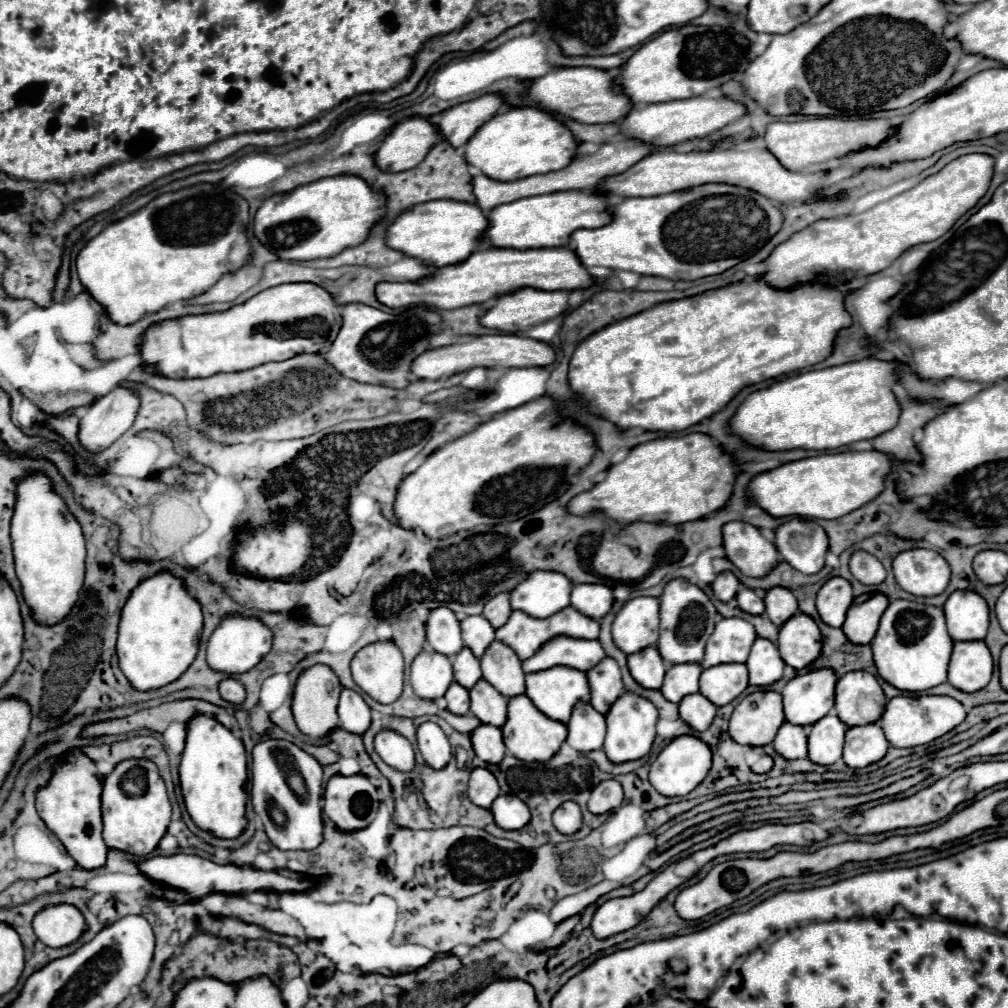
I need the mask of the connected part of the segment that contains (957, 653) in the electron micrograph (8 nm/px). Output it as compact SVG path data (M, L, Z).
M982 640L954 642L948 664L948 682L962 692L982 690L992 678L994 662Z

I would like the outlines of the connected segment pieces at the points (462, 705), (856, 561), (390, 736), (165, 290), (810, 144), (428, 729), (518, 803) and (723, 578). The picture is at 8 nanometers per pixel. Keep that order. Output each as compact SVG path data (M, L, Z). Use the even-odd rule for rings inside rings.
M452 682L444 698L446 698L446 702L448 702L448 710L450 710L452 714L466 716L466 714L470 712L470 696L468 696L468 690L462 688L460 684Z
M854 552L850 558L850 572L862 584L880 584L886 580L886 570L876 556L868 552Z
M384 730L376 736L374 740L374 746L376 746L376 752L378 756L392 768L400 770L400 772L410 772L414 766L416 766L416 760L414 760L414 750L410 746L410 742L396 734L394 730Z
M196 184L164 194L88 240L76 256L78 278L84 290L106 308L110 320L116 320L116 324L134 324L142 316L162 310L170 302L188 300L206 292L222 274L240 268L250 256L250 244L246 240L248 220L248 202L222 184Z
M812 118L802 122L772 122L766 126L764 144L768 152L780 160L784 168L790 172L804 172L804 168L820 166L824 162L846 156L848 152L878 146L894 132L894 124L890 120L866 120L866 118Z
M426 722L418 728L418 750L426 764L434 770L442 770L452 758L450 742L442 728L434 722Z
M502 794L494 800L492 808L490 808L494 822L502 828L502 830L520 830L524 828L524 824L528 824L530 820L530 810L528 806L512 794Z
M722 572L716 576L716 580L712 582L712 590L714 590L714 596L722 602L728 602L732 600L738 590L740 590L740 582L738 578L732 574L732 572Z

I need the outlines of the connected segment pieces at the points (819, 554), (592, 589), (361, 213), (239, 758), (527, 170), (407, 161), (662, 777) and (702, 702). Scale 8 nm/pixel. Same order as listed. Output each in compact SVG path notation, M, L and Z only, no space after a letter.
M792 518L776 530L776 548L780 556L804 574L816 574L824 568L828 536L814 520Z
M576 584L572 588L572 606L588 618L602 620L612 608L612 590L606 584Z
M332 176L328 180L318 180L312 184L304 184L288 194L274 194L256 210L254 214L254 236L280 260L294 260L306 262L316 258L328 258L340 254L348 246L358 246L368 238L370 228L380 220L384 214L384 196L372 192L364 180L356 176Z
M194 716L188 722L186 748L180 762L180 786L184 804L194 824L216 838L238 838L246 826L246 792L244 784L248 778L248 762L242 740L238 740L222 724L212 726L210 716Z
M530 106L512 108L504 114L492 116L466 142L464 158L470 166L482 170L484 176L500 182L510 182L564 168L564 164L568 164L568 160L572 160L572 156L576 154L576 146L578 142L562 122L558 122L552 114Z
M424 118L398 122L382 140L374 162L384 172L402 172L418 166L428 150L440 140L436 126Z
M680 736L680 738L674 738L658 754L656 762L650 766L650 784L662 796L686 796L706 778L710 766L712 766L710 748L702 740L698 740L696 736Z
M700 692L690 694L680 702L680 718L696 732L704 732L710 728L716 716L716 710L718 708Z

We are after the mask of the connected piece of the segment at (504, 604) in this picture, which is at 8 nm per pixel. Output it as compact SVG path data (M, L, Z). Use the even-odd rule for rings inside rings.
M506 592L494 596L494 598L488 600L486 606L484 606L484 618L486 618L494 628L504 626L504 624L508 622L510 614L512 614L512 608L510 608L510 598L508 598Z

